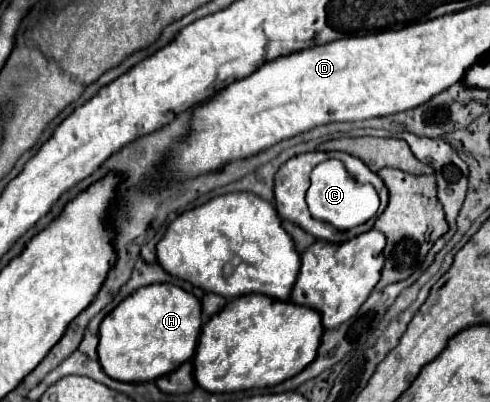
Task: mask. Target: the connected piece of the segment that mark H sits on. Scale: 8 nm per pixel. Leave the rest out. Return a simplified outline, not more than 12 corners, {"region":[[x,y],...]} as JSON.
{"region":[[140,287],[102,319],[100,365],[124,383],[192,359],[202,305]]}

